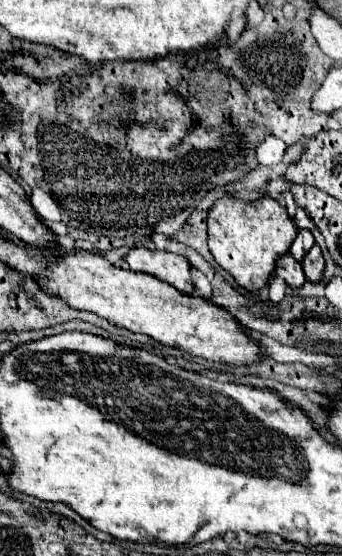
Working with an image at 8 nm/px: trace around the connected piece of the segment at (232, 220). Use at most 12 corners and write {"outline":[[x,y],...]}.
{"outline":[[273,198],[217,200],[215,262],[261,290],[297,228]]}

